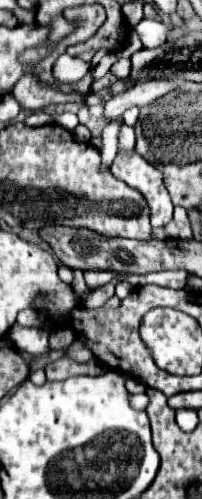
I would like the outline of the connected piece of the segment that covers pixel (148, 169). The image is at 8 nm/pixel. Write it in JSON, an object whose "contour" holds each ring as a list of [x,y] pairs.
{"contour":[[[134,152],[132,156],[116,156],[110,172],[146,198],[150,206],[150,224],[154,228],[166,226],[172,220],[174,206],[162,184],[162,172],[158,172],[152,164],[146,164],[140,154]]]}

